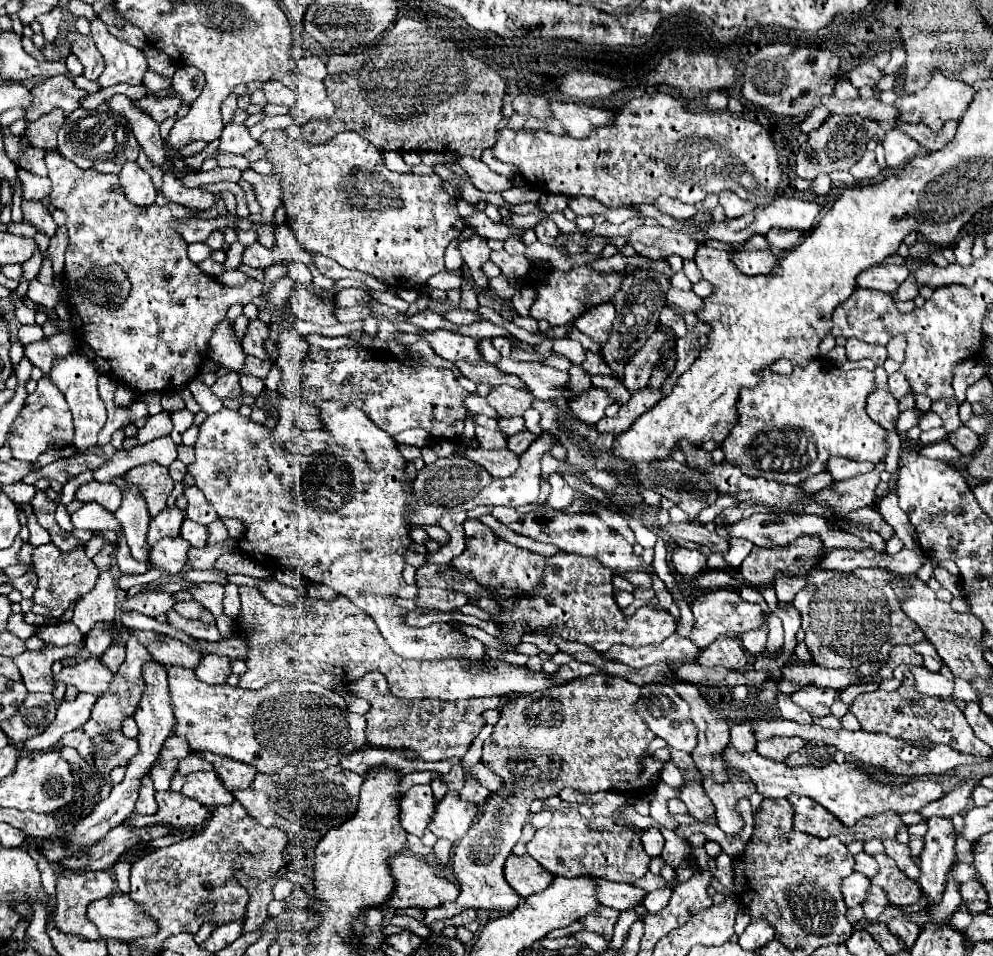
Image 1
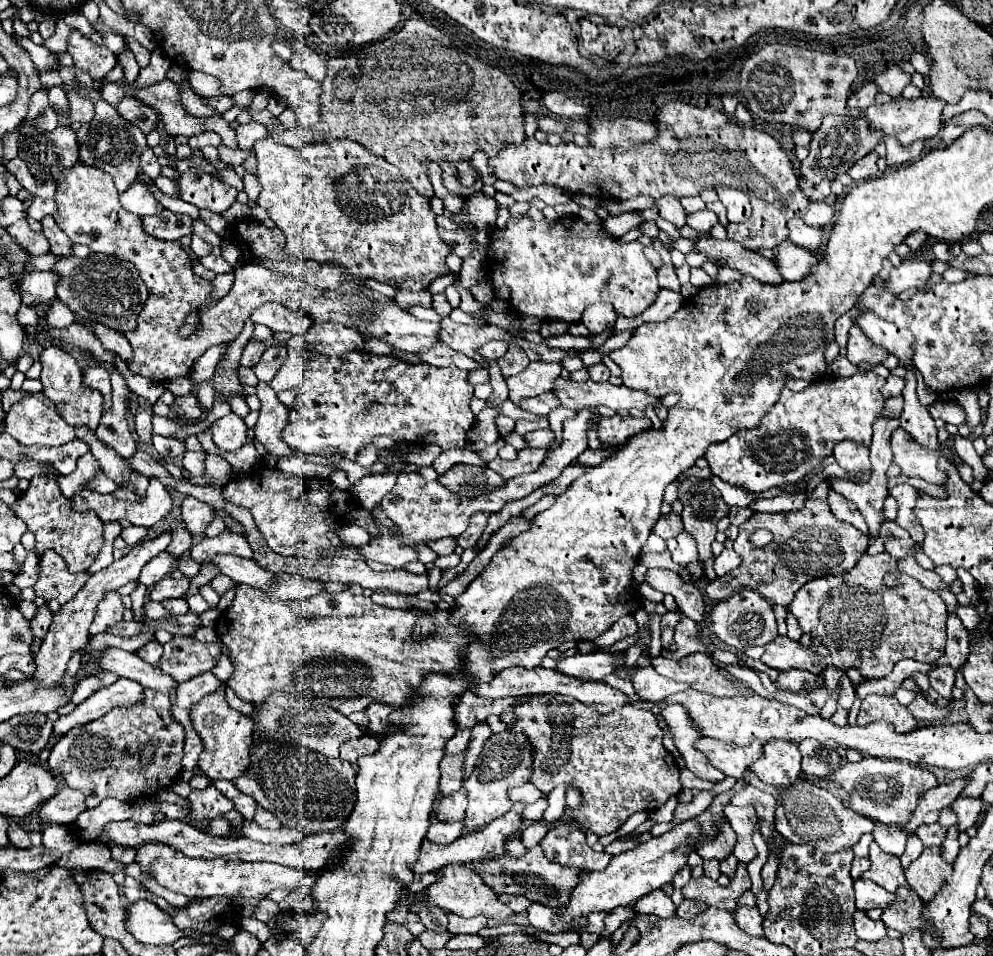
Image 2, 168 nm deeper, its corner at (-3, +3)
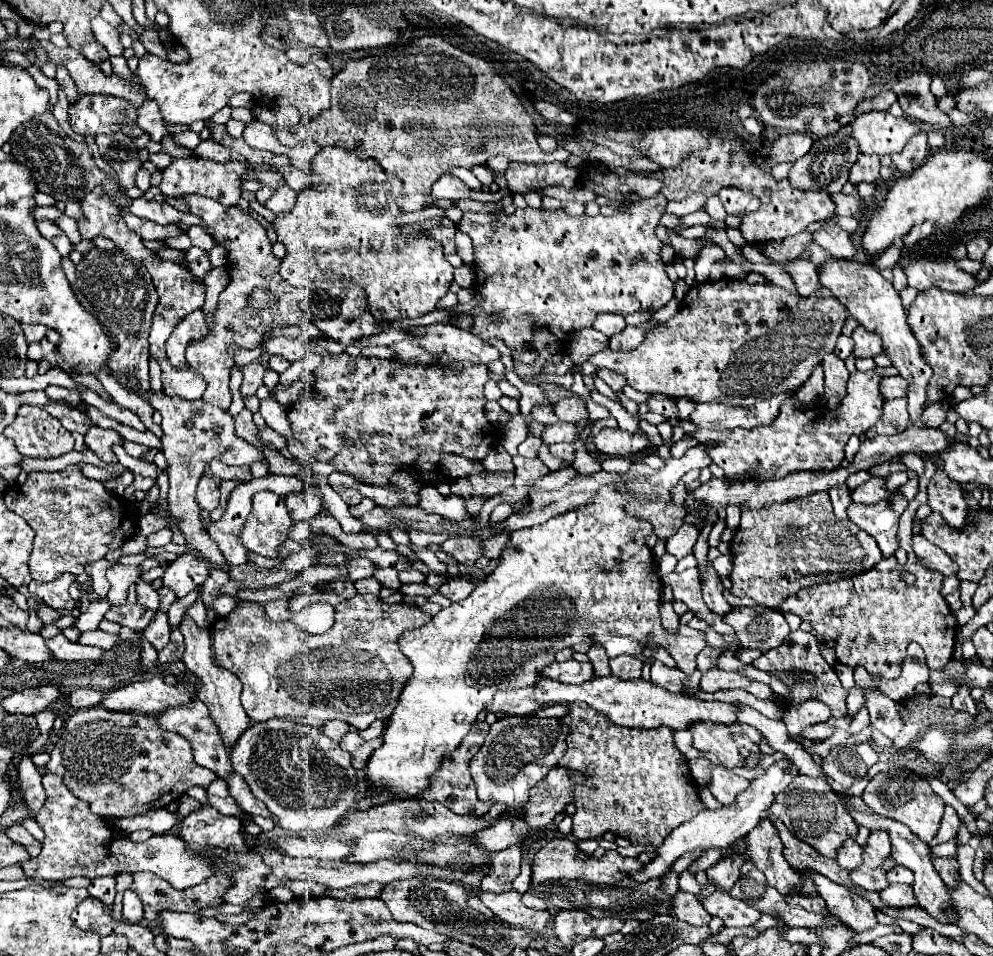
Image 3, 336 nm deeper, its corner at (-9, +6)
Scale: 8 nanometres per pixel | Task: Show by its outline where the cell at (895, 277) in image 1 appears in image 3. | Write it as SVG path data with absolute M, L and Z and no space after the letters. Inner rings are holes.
M921 259L913 265L907 265L903 271L909 279L909 285L919 291L925 291L929 287L941 287L947 291L971 291L977 285L975 275L961 271L955 261L935 263Z

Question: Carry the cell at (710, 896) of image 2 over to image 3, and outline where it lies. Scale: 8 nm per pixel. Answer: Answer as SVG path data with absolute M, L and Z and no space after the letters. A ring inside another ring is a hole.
M751 871L747 875L741 875L741 879L735 883L735 887L731 887L727 891L731 897L743 899L747 901L751 907L755 907L759 913L767 913L771 917L779 917L783 919L783 923L791 925L791 927L817 927L817 925L827 925L827 909L825 909L825 901L819 897L803 897L803 895L791 895L785 897L779 891L775 891L771 885L765 883L763 873L759 871Z

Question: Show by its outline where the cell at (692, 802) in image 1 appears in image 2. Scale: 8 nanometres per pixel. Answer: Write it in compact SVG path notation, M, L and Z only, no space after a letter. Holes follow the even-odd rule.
M729 822L723 824L723 828L719 828L717 838L713 840L703 840L703 844L699 844L699 856L703 860L719 860L723 862L735 848L735 832L731 828Z

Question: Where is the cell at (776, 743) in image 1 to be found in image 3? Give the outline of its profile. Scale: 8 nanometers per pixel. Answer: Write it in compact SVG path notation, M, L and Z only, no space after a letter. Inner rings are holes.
M779 759L777 763L773 763L763 777L751 779L749 787L737 795L735 803L731 805L721 805L719 809L703 809L697 817L693 817L691 821L679 825L677 829L673 829L669 833L669 837L663 841L663 845L659 849L655 849L655 857L643 865L643 869L639 871L629 871L625 873L629 879L637 881L637 883L645 883L651 879L659 879L663 877L671 865L687 851L709 851L709 849L727 849L731 843L739 841L741 837L745 837L757 823L759 819L765 815L765 811L769 811L771 803L775 801L775 797L793 781L793 777L797 777L799 771L795 769L795 765L787 759Z

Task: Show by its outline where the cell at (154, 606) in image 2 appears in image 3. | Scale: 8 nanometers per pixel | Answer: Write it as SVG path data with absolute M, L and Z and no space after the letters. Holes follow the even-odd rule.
M127 603L127 605L121 605L121 607L109 609L105 613L105 619L117 621L123 627L129 627L129 629L141 629L143 631L155 619L155 611L147 609L145 605L139 605L139 603L133 603L133 605Z

